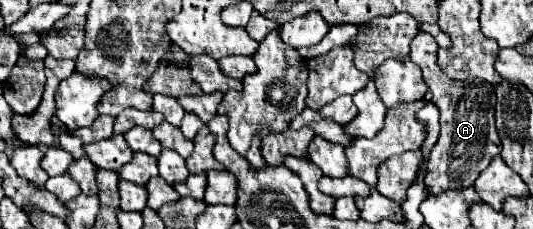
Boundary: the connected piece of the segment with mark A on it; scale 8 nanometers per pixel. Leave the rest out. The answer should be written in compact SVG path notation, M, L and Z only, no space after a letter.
M418 32L410 44L410 58L422 68L424 82L430 88L432 102L440 110L440 138L430 150L424 186L428 196L438 196L444 190L466 190L474 186L478 174L502 152L502 144L494 126L494 86L484 80L452 80L448 78L438 62L438 44L426 34Z

